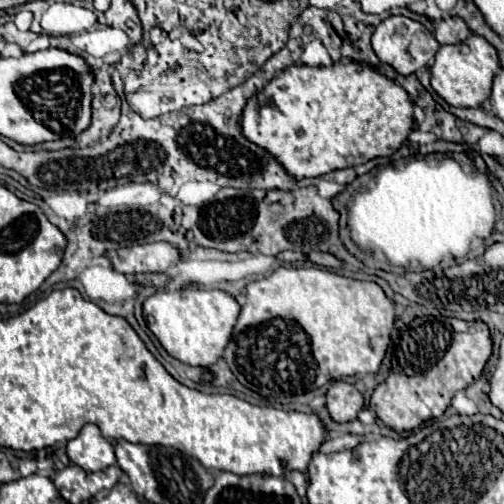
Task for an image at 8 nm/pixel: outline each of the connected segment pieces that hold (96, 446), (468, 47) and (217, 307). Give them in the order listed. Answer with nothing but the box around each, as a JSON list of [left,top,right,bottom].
[[67,424,115,472],[431,34,499,108],[143,288,241,368]]

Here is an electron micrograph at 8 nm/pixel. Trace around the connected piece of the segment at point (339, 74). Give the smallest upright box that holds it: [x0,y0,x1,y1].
[241,62,413,180]

